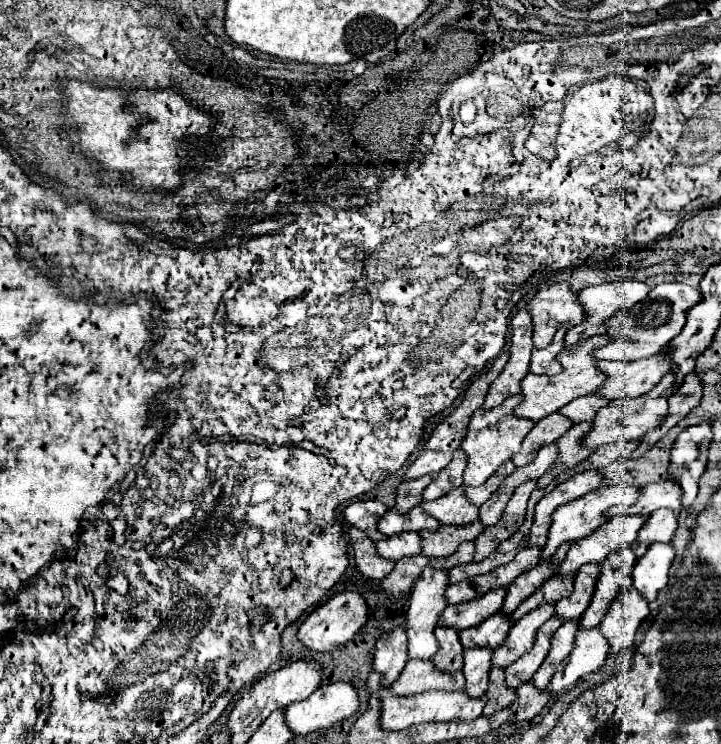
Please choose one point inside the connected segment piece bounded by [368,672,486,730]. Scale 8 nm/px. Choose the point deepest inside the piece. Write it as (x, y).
(398, 712)

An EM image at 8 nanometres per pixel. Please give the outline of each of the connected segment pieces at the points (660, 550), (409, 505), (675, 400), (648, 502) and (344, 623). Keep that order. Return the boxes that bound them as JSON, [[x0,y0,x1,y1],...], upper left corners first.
[[634,542,674,600],[396,474,438,514],[634,370,702,456],[630,480,682,516],[298,592,368,652]]

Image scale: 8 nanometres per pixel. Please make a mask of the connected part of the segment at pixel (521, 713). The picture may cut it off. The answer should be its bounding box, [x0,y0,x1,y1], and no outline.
[510,680,548,722]

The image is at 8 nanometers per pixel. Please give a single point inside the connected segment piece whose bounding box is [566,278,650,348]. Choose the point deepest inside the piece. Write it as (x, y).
(600, 302)

